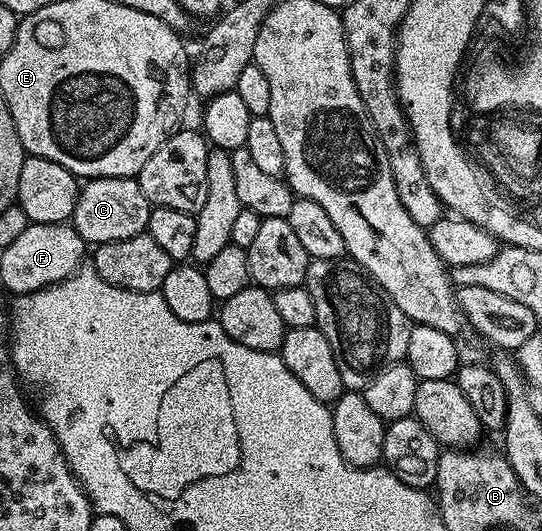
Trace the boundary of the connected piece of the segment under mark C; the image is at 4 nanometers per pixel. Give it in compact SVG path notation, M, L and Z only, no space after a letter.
M95 176L81 185L72 223L87 245L120 242L124 238L140 236L146 232L151 207L137 179L129 176Z

